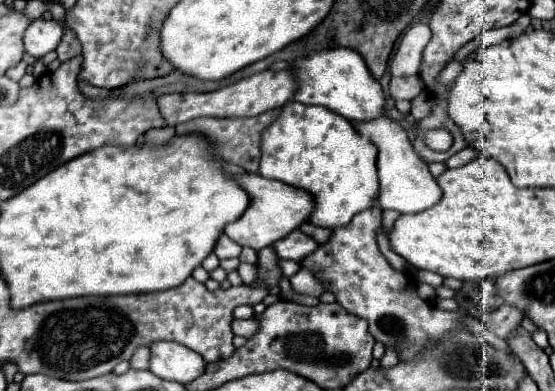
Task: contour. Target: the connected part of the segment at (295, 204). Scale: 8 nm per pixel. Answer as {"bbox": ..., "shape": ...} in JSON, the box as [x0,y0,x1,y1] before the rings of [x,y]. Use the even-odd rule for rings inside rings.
{"bbox":[225,174,313,250],"shape":[[[259,174],[235,176],[235,180],[247,190],[251,196],[251,204],[245,214],[225,226],[225,234],[235,240],[239,246],[247,246],[253,250],[261,250],[265,246],[273,246],[277,240],[283,240],[289,232],[297,230],[303,222],[313,214],[313,194],[303,192],[301,188],[291,188],[289,184],[281,184],[279,180],[265,180]]]}

